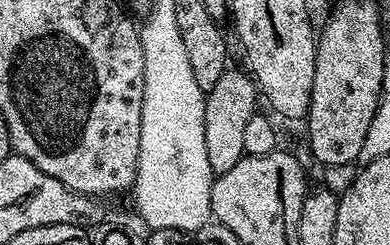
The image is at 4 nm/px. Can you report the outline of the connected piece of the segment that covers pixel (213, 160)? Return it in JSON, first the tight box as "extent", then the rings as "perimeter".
{"extent":[204,66,260,173],"perimeter":[[[234,66],[227,67],[224,74],[220,74],[220,82],[212,86],[212,90],[206,93],[206,105],[204,106],[204,146],[208,149],[208,166],[212,166],[214,173],[227,172],[240,162],[240,158],[246,155],[244,150],[244,129],[248,118],[256,114],[254,108],[260,104],[260,93],[257,83],[252,79],[249,71],[237,72]]]}

